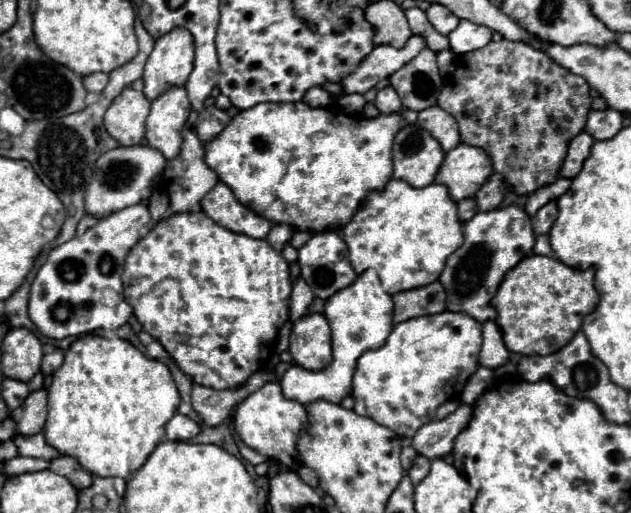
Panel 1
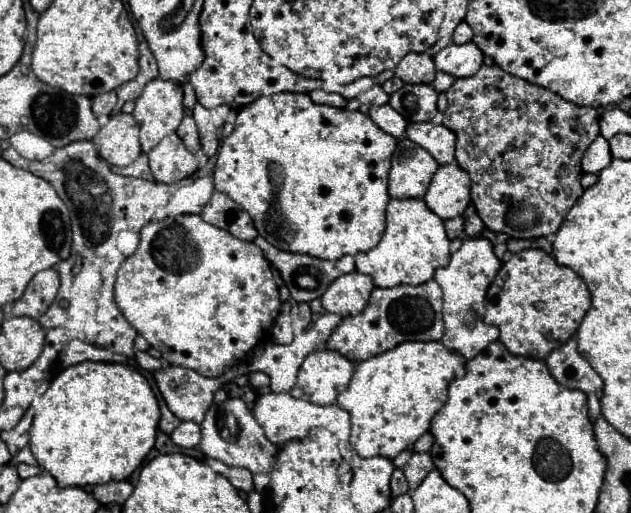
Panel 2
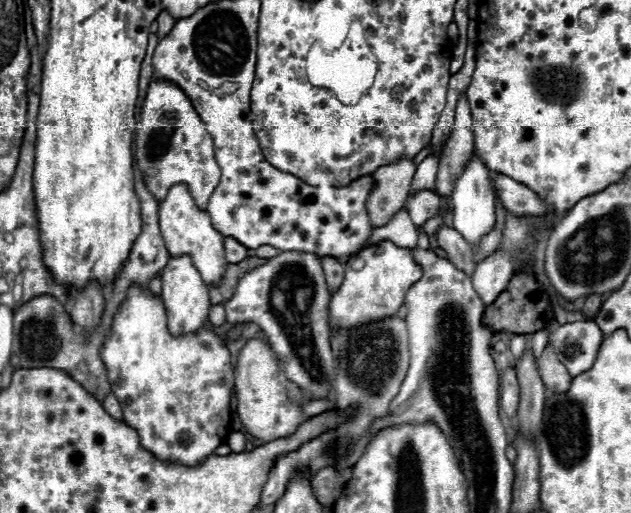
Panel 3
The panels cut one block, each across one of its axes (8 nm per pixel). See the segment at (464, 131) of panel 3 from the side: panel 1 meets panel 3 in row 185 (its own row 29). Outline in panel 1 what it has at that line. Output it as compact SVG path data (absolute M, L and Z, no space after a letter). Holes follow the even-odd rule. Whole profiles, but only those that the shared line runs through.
M432 4L432 6L426 10L426 14L428 14L430 24L432 24L440 34L444 34L444 36L448 36L448 34L458 26L458 22L460 22L450 10L444 10L444 6L440 6L440 4Z

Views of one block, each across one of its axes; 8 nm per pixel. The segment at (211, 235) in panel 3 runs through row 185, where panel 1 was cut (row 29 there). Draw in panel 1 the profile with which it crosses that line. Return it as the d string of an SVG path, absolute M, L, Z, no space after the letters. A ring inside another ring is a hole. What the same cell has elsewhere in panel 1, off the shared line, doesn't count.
M176 28L156 40L144 68L144 96L152 102L174 86L184 86L194 66L192 34Z

